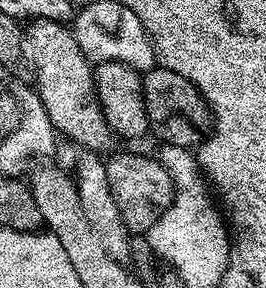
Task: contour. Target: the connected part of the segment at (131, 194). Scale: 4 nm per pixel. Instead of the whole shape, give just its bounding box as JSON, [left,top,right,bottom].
[106,154,175,235]

